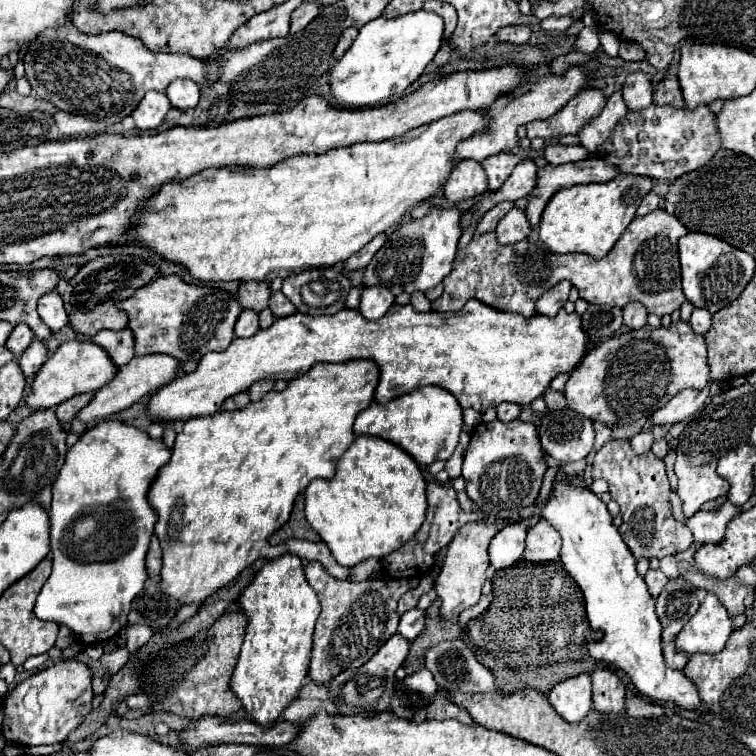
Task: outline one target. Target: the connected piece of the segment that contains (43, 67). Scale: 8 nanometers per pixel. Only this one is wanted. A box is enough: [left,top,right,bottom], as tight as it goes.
[23,20,207,124]

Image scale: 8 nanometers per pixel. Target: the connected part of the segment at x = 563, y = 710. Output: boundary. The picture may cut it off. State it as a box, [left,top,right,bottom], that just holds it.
[549,674,591,722]

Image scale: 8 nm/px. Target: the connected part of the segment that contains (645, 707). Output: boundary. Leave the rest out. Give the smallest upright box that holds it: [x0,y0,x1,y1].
[625,690,663,718]

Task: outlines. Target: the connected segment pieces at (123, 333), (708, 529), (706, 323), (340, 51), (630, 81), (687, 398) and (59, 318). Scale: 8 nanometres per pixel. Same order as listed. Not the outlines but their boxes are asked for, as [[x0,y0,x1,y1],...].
[[91,328,133,366],[687,502,741,544],[689,308,711,334],[333,28,359,60],[623,72,653,110],[651,388,709,424],[39,290,69,332]]

